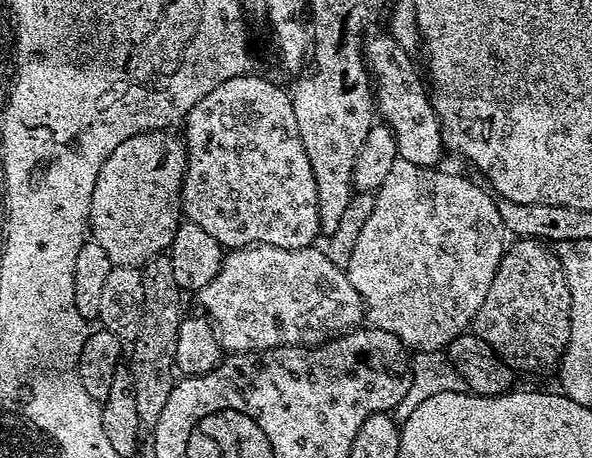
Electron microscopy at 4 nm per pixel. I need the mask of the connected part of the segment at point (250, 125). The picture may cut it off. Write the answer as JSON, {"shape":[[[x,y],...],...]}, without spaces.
{"shape":[[[238,76],[221,82],[214,90],[209,90],[193,110],[182,121],[181,139],[187,149],[187,165],[183,171],[183,184],[179,188],[179,203],[181,212],[186,219],[192,220],[205,234],[217,238],[217,242],[223,245],[224,249],[234,250],[237,248],[248,248],[250,244],[268,244],[278,248],[297,250],[298,248],[310,248],[320,239],[319,230],[319,203],[317,202],[317,182],[313,174],[313,166],[309,166],[309,154],[305,152],[305,146],[301,140],[301,134],[297,130],[297,114],[293,114],[293,102],[291,101],[288,89],[278,88],[271,80],[263,76]]]}

